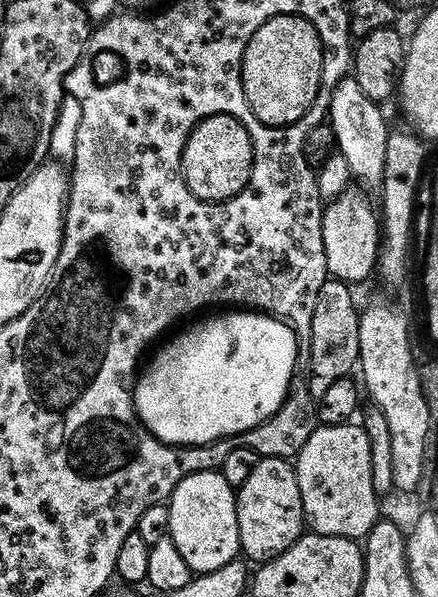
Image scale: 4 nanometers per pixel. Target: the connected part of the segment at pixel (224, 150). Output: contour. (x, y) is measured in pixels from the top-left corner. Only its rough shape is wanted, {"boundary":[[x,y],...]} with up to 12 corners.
{"boundary":[[215,113],[182,152],[192,194],[215,204],[246,187],[250,128]]}

